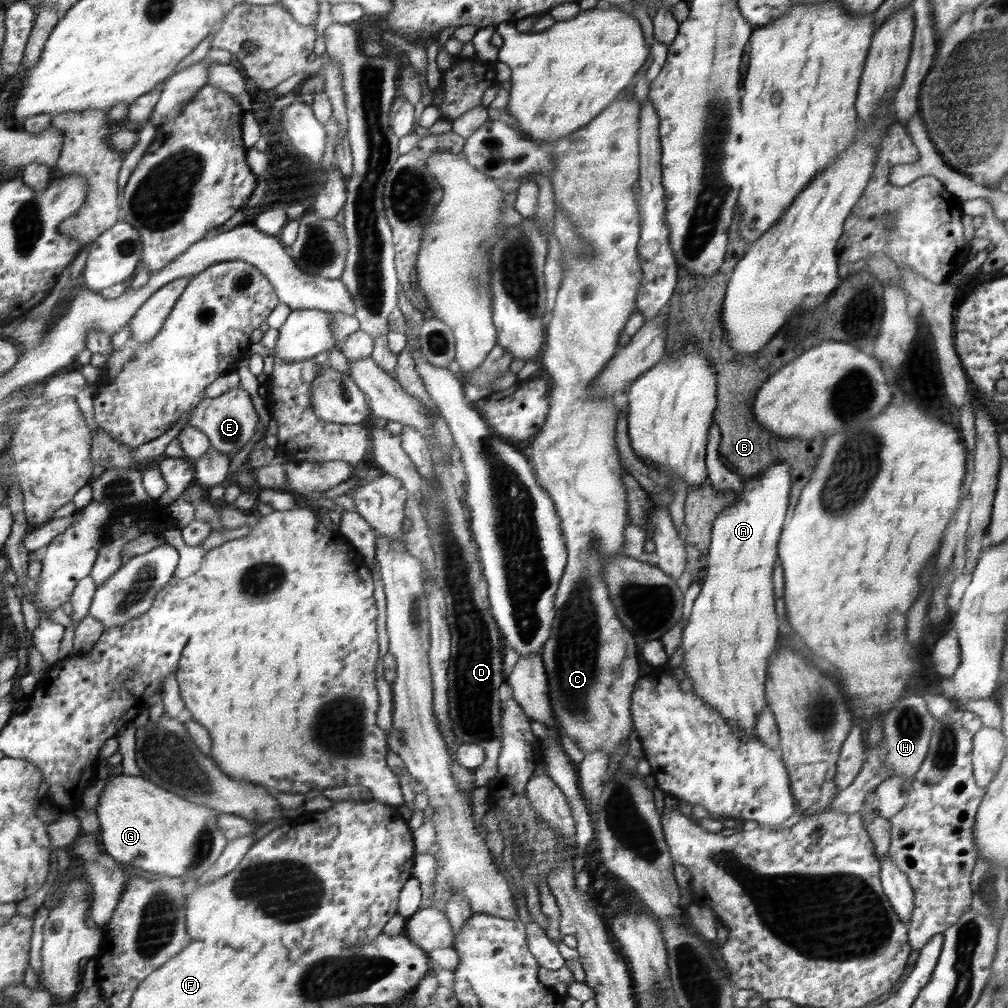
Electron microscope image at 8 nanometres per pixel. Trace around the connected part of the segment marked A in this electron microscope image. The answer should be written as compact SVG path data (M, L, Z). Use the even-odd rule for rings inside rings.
M776 463L770 469L752 480L742 480L743 489L742 495L737 496L736 503L732 507L724 509L713 523L713 531L711 532L711 546L706 553L708 566L704 569L706 577L702 578L701 591L694 601L692 612L688 623L683 630L681 638L681 646L684 649L682 666L685 670L685 675L692 680L693 692L699 696L706 704L711 704L712 708L716 709L728 724L731 724L738 730L755 730L756 717L762 713L762 710L767 708L767 689L766 682L768 679L768 658L774 652L776 646L776 638L778 638L778 616L776 616L776 608L774 608L774 592L772 592L772 570L776 566L776 546L779 546L780 534L782 532L782 524L784 524L784 516L786 514L786 506L790 506L792 474L790 465L786 463Z

